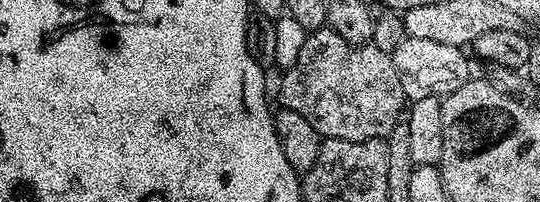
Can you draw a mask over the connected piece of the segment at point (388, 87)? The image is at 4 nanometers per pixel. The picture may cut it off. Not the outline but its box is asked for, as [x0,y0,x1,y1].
[277,26,408,142]

